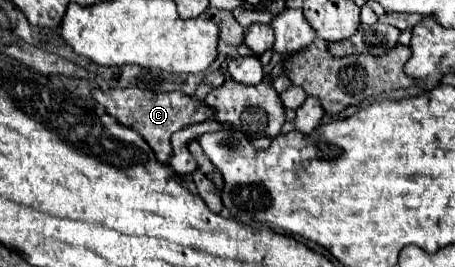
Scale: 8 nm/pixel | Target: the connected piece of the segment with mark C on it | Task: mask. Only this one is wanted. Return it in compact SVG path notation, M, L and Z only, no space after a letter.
M115 87L115 89L109 89L109 91L99 91L99 89L93 89L91 91L93 99L105 107L105 111L115 117L121 125L137 131L141 137L145 137L147 145L153 149L155 157L161 161L161 163L167 163L169 159L169 151L171 151L171 145L169 145L169 139L175 131L183 129L183 127L189 127L196 123L201 123L213 116L213 109L207 107L203 101L191 99L189 95L181 93L181 91L173 91L173 93L153 93L153 91L145 91L145 89L139 89L139 87L133 87L133 89L121 89L121 87Z

